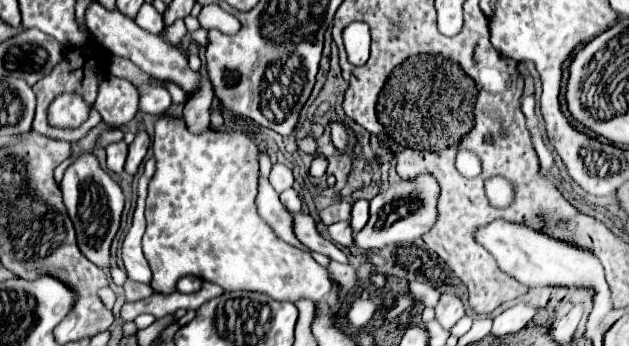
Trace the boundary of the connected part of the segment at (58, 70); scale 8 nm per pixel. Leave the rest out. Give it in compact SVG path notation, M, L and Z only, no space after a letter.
M87 40L87 42L81 44L81 46L71 46L67 52L69 52L69 56L63 58L63 60L51 70L51 74L47 74L45 78L41 78L41 80L33 86L33 92L35 92L37 99L33 130L39 132L39 134L43 134L43 136L47 136L47 138L65 140L65 142L71 142L71 144L73 144L73 142L81 140L83 136L87 136L87 132L89 132L91 128L95 128L95 126L101 122L101 114L99 114L97 110L91 110L89 120L87 120L81 128L77 128L75 132L55 132L55 128L51 128L51 126L45 122L45 120L47 120L47 108L49 108L53 96L59 96L61 92L77 92L77 94L81 94L87 102L93 102L93 100L97 98L101 80L107 76L109 52L107 52L103 46L99 46L95 40Z

